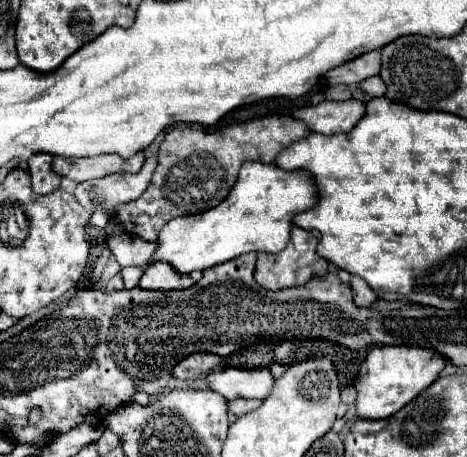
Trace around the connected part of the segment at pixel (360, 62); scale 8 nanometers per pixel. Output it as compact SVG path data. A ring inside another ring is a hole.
M380 49L364 53L344 65L334 67L326 73L326 81L330 85L358 85L368 77L374 77L380 73Z

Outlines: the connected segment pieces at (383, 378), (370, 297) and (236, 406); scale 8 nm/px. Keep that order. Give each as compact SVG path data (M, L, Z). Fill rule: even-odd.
M374 345L360 365L358 379L354 383L358 391L356 411L360 419L382 419L400 411L408 401L412 401L418 393L422 393L432 381L438 379L440 371L446 367L444 357L440 353L432 353L432 349L420 347L402 347L402 345Z
M352 277L352 293L354 293L354 303L358 307L368 307L376 301L376 293L360 277Z
M234 399L234 401L228 403L228 409L230 409L236 417L240 417L240 415L246 415L246 413L254 411L260 403L262 403L260 399Z

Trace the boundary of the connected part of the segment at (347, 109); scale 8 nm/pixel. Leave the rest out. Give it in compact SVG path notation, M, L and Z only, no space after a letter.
M358 99L348 101L322 101L318 105L306 105L292 113L308 125L308 129L324 135L350 133L364 115L364 103Z

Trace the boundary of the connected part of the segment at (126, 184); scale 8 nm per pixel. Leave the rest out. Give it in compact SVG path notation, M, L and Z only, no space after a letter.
M148 157L140 173L136 175L116 173L116 175L106 175L102 179L84 181L76 187L74 195L82 207L90 211L110 213L114 207L138 199L150 185L154 169L156 169L156 157Z

